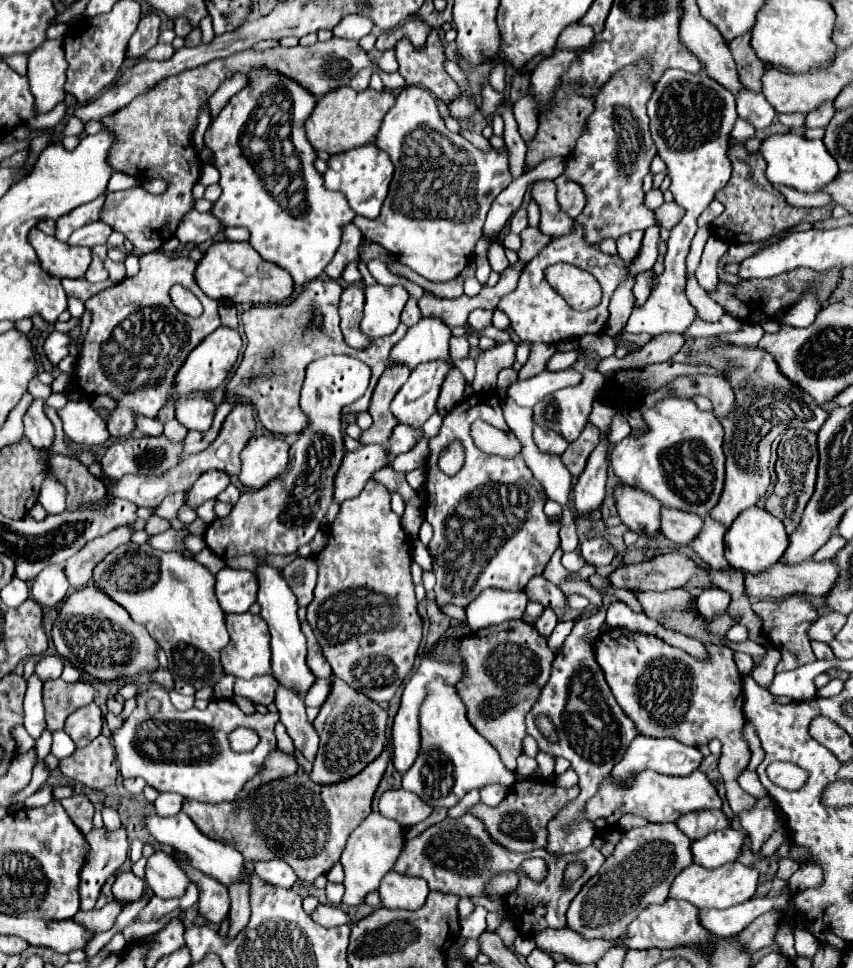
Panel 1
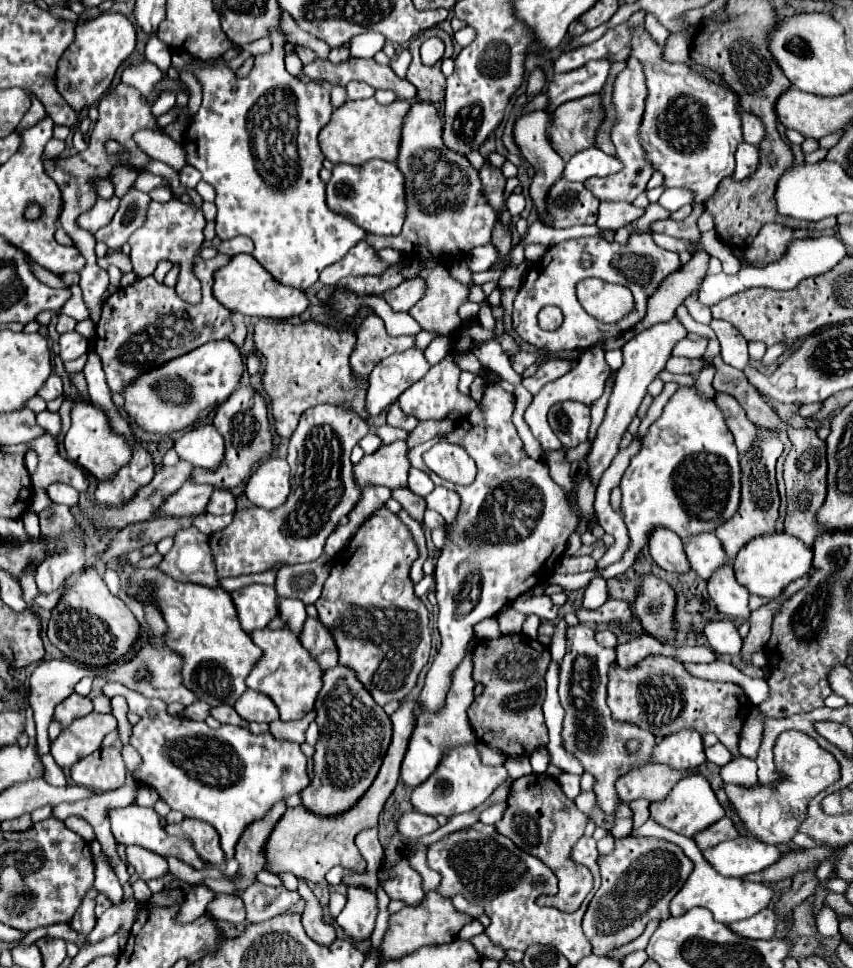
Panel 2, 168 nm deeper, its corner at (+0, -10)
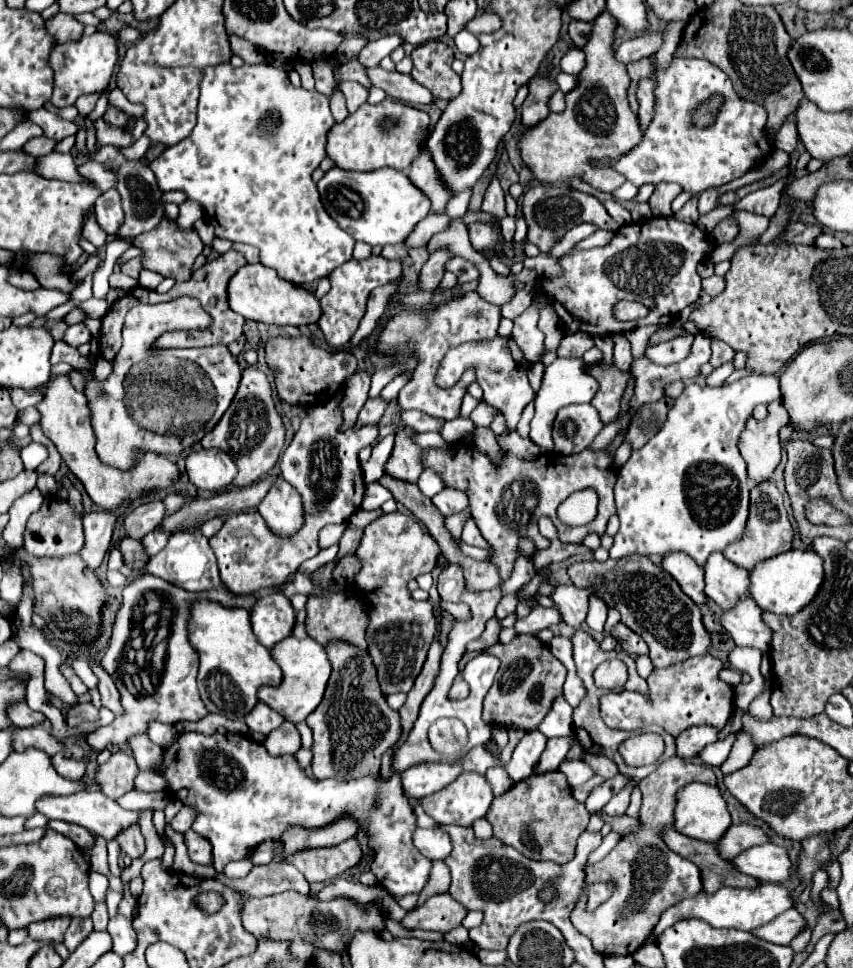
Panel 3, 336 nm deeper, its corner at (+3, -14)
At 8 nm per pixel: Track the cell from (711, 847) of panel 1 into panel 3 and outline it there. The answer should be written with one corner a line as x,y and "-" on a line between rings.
776,844
752,846
732,862
736,870
754,876
760,882
784,882
792,876
792,862
788,858
788,852

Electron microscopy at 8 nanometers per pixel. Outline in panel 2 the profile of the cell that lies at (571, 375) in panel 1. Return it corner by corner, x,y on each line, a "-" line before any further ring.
595,346
595,348
591,348
591,350
581,352
579,362
577,362
577,366
575,366
573,370
569,370
565,376
561,376
561,378
557,378
557,380
553,380
553,382
545,384
545,386
541,388
541,392
533,396
531,406
525,410
525,422
529,424
533,436
539,440
539,444
541,444
541,448
543,448
545,452
547,452
547,450
559,450
559,448
563,448
561,442
559,442
559,438
551,432
551,428
549,428
549,424
547,424
547,410
549,410
555,402
563,402
563,400
577,400
577,402
583,402
583,404
591,406
593,402
597,402
597,400
603,396
605,380
609,378
609,374
611,374
611,368
609,368
609,364
605,362
605,350
599,348
599,346

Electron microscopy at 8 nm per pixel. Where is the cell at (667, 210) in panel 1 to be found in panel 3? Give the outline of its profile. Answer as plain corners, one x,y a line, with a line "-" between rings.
694,196
692,202
686,202
684,208
682,208
678,214
674,214
674,216
676,216
678,220
682,220
682,222
694,224
694,222
700,218
700,212
698,212
698,196

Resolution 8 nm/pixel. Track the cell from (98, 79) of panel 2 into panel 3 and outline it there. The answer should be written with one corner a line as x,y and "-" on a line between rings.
100,30
92,36
82,36
82,40
78,42
66,42
66,44
54,46
48,60
54,72
52,104
56,108
66,108
66,106
72,106
76,98
82,94
108,90
108,82
112,78
116,60
118,60
118,38

